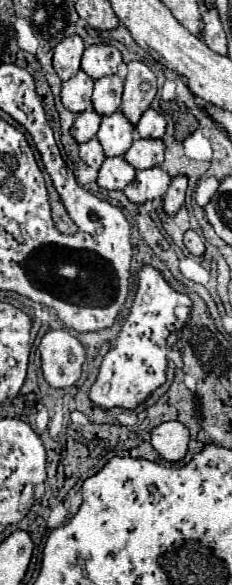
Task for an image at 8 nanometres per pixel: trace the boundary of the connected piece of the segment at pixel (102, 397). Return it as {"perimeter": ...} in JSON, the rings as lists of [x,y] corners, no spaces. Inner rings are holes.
{"perimeter":[[[151,265],[141,267],[139,271],[139,287],[135,293],[135,301],[131,311],[123,323],[123,329],[117,337],[117,345],[105,355],[99,377],[91,387],[91,401],[103,409],[123,407],[135,409],[141,401],[145,401],[159,385],[165,383],[167,369],[167,335],[175,325],[175,311],[191,309],[191,299],[183,293],[173,291],[163,275]]]}

